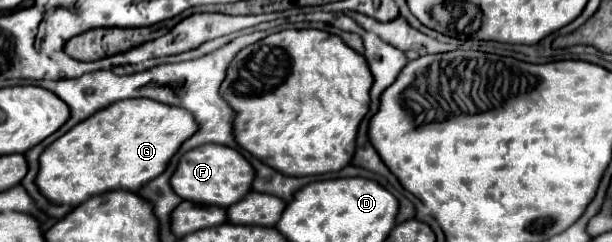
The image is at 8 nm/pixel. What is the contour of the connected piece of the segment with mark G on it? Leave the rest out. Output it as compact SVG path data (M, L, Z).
M147 98L119 100L105 110L73 126L67 134L49 144L39 158L35 184L53 204L79 206L91 196L127 190L137 192L147 180L157 178L179 146L197 132L193 116Z

